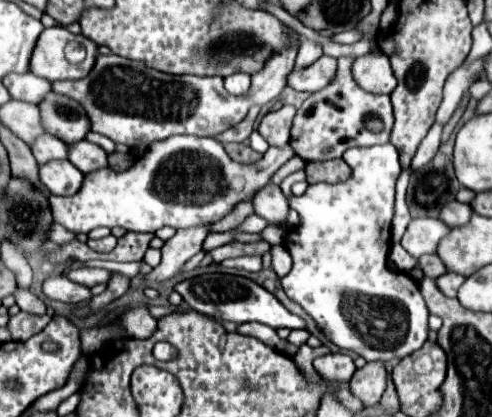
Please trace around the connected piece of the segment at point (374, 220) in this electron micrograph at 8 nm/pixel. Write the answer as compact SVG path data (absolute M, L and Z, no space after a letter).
M383 143L365 149L347 149L343 157L353 169L347 183L309 185L301 197L293 195L289 199L291 209L295 209L301 217L301 225L291 229L285 237L285 247L293 257L293 269L283 277L281 285L287 297L297 301L317 321L325 337L337 347L355 351L367 361L389 361L393 357L403 359L421 349L427 341L429 311L417 281L407 273L395 271L387 263L387 253L391 247L395 181L401 173L399 153L391 143Z

